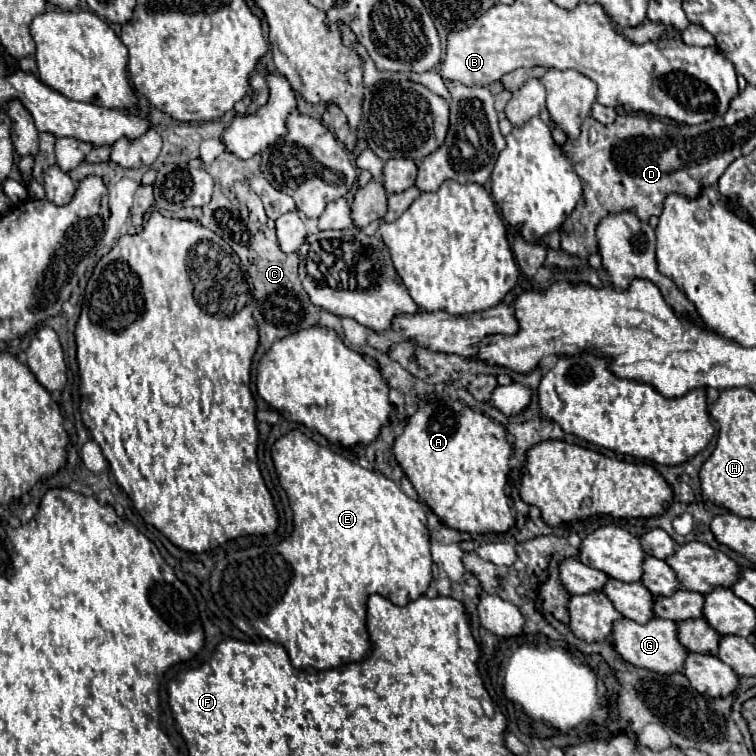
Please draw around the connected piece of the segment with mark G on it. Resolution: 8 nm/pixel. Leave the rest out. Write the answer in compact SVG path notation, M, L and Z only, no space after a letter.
M622 618L614 626L612 644L614 644L614 648L620 652L620 656L626 662L630 662L630 664L634 664L638 668L646 668L646 670L658 672L658 674L682 672L684 660L688 656L688 650L678 640L678 626L676 626L676 622L664 620L664 618L652 618L648 624L638 624L634 620Z

